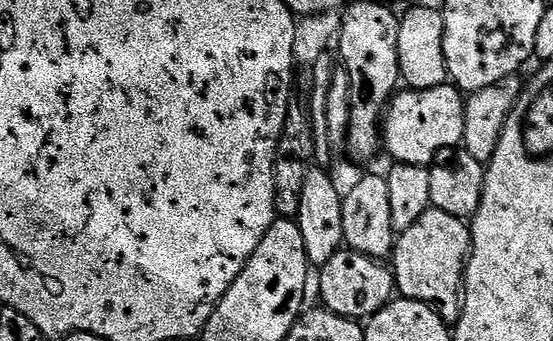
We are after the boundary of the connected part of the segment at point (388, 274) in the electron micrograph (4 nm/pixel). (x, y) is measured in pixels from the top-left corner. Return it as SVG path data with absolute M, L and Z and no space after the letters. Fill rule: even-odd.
M342 249L334 253L334 257L330 257L330 261L326 261L326 265L319 268L318 275L320 275L320 299L324 302L321 304L335 315L341 315L347 319L367 321L373 315L377 315L394 298L394 276L391 266L351 249Z

